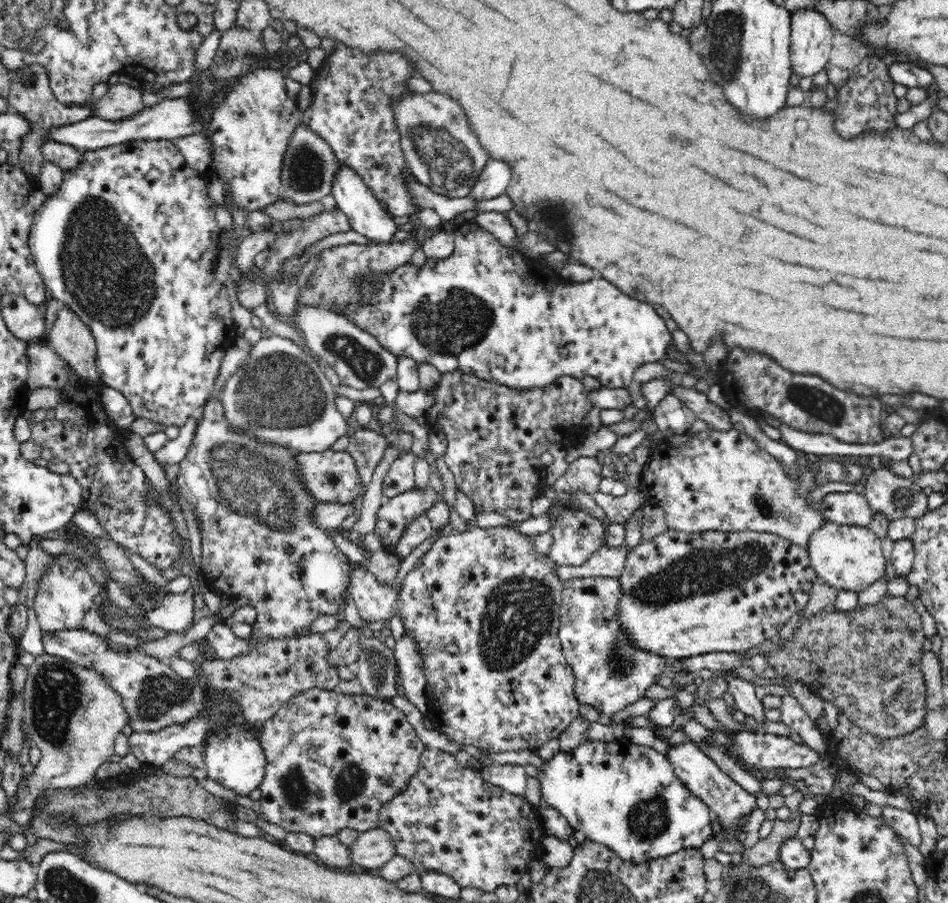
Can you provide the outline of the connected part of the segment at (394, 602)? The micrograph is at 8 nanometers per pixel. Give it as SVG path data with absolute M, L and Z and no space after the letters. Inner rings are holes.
M366 568L350 570L347 594L354 599L364 623L390 620L398 614L398 594L392 585L378 581Z

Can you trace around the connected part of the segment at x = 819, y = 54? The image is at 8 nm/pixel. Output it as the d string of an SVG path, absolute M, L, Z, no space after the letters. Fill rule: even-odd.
M797 9L791 16L791 63L793 72L813 76L829 62L836 30L812 9Z

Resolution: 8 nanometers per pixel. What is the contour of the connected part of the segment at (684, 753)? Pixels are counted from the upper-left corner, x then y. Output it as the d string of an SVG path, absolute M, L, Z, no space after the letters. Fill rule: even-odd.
M694 743L678 744L677 746L667 746L667 759L671 762L676 776L688 787L688 790L704 801L708 806L712 819L721 824L721 828L728 829L742 827L746 821L740 821L743 816L748 816L757 808L756 795L748 793L740 784L736 783L729 775L726 775Z

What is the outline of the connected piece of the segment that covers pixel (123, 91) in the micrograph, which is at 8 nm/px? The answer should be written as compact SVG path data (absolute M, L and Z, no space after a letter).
M125 83L110 86L107 93L94 105L96 116L110 121L136 116L145 108L141 89Z

